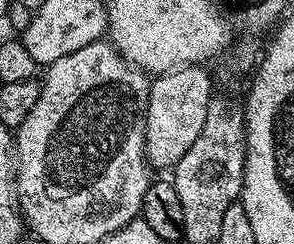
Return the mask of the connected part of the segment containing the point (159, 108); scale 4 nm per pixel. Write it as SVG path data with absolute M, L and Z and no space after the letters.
M204 65L184 66L166 74L158 74L149 83L149 103L145 117L145 156L150 167L172 168L195 144L203 124L207 124L207 108L215 97L213 82Z

